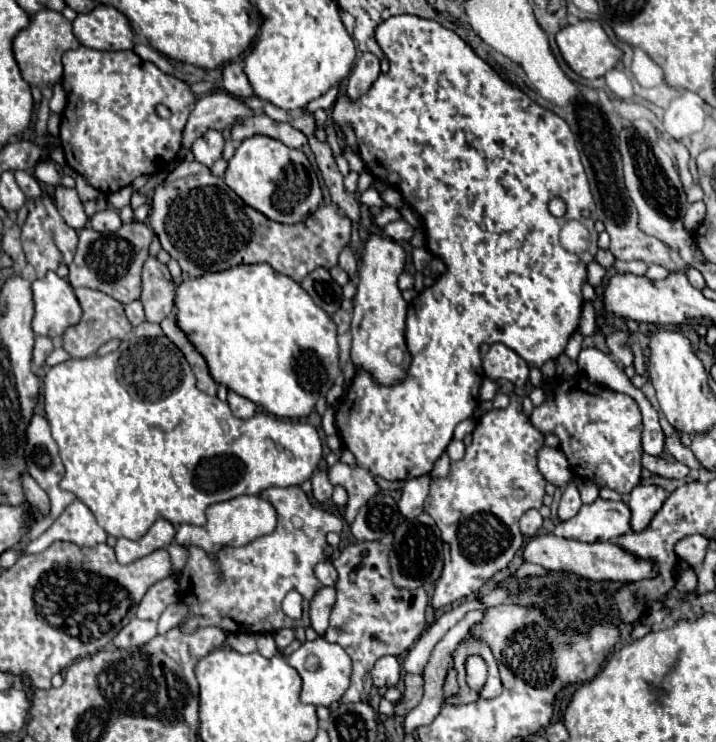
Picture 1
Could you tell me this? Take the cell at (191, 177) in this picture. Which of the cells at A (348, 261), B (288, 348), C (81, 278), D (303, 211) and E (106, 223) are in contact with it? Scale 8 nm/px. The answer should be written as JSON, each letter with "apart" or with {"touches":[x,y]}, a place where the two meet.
{"A":{"touches":[339,254]},"B":{"touches":[249,264]},"C":{"touches":[151,228]},"D":{"touches":[261,211]},"E":"apart"}

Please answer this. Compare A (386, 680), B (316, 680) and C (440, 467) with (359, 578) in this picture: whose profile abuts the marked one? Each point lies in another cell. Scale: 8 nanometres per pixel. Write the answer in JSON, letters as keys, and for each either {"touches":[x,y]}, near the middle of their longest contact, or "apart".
{"A":{"touches":[375,662]},"B":{"touches":[349,657]},"C":"apart"}

